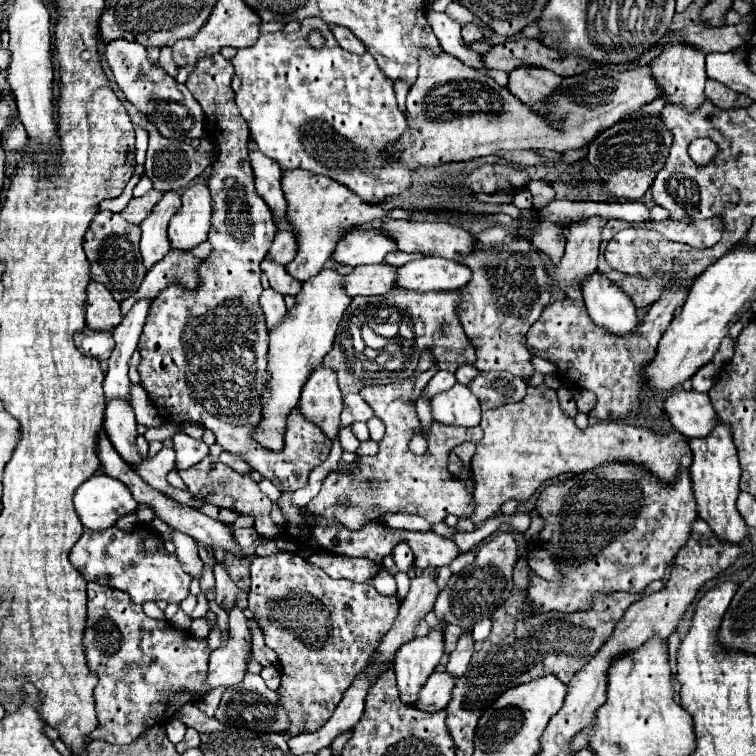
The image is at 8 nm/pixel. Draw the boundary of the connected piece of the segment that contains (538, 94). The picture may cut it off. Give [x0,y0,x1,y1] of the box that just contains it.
[508,66,562,108]

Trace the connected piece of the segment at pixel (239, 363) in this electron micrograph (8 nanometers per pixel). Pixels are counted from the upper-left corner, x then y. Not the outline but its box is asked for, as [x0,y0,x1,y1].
[138,54,332,492]

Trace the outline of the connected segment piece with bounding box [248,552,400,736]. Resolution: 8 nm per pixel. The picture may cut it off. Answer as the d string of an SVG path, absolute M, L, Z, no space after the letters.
M276 552L270 556L256 558L250 566L252 586L248 608L258 620L266 646L270 646L282 666L282 684L278 688L280 704L290 716L290 736L300 732L316 732L334 714L342 694L348 690L352 680L362 672L368 656L374 654L378 640L392 628L398 616L400 602L394 596L380 596L372 584L356 584L350 580L332 580L324 570L312 566L298 554Z

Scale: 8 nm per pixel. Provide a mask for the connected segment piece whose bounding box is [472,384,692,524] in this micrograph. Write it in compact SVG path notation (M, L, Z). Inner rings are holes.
M546 384L528 386L528 394L522 402L506 404L506 406L482 412L480 426L484 430L484 438L478 442L478 452L472 458L472 480L474 480L472 496L476 500L476 512L472 516L474 524L482 524L484 520L496 516L500 506L508 500L518 500L518 502L530 500L530 496L546 480L552 480L562 474L584 474L608 462L632 462L632 464L644 466L644 470L656 476L662 484L674 484L678 478L678 472L688 470L692 464L692 450L688 446L688 440L680 436L680 432L672 430L668 414L662 414L660 430L618 424L618 422L598 422L594 426L588 426L586 430L580 430L576 428L572 418L564 416L564 412L558 406L556 392L550 390Z

